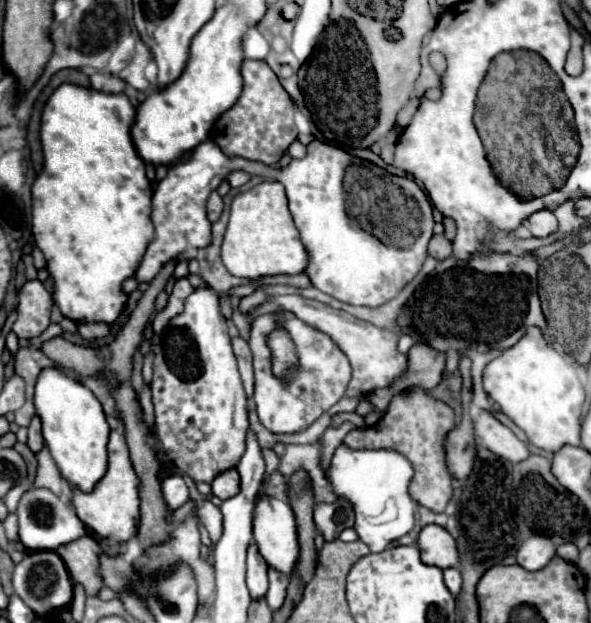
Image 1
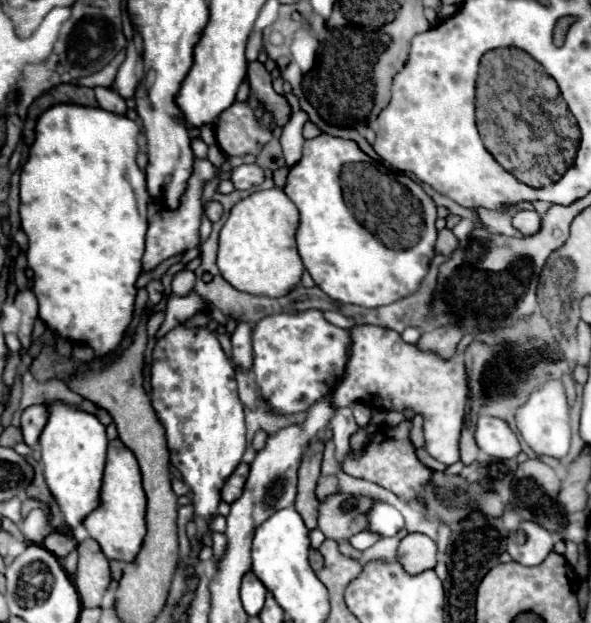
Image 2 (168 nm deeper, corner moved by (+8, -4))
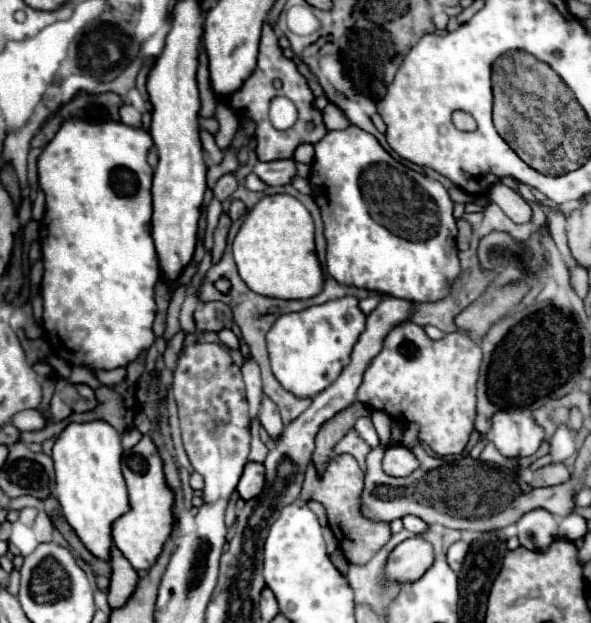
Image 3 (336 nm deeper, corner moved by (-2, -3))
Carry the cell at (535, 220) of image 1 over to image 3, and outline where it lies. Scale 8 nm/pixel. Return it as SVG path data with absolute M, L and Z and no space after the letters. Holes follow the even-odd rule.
M503 183L493 185L491 191L487 193L487 197L493 199L493 203L497 203L513 223L527 223L533 219L533 211L531 211L529 203L525 203L519 193L511 191Z

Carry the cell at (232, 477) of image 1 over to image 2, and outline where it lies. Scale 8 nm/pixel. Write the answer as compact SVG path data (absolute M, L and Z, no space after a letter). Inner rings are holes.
M241 462L241 464L235 468L235 472L229 476L227 484L223 486L223 490L221 490L221 498L223 498L225 502L229 502L229 504L235 502L235 500L243 494L247 476L249 476L249 464Z

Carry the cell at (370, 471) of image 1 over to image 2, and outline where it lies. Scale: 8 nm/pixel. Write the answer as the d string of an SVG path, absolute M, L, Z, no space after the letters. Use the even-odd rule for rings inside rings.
M375 502L369 510L369 530L381 536L395 536L405 526L405 520L397 508L387 502Z

